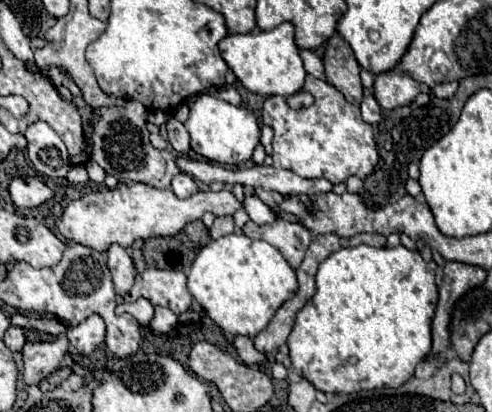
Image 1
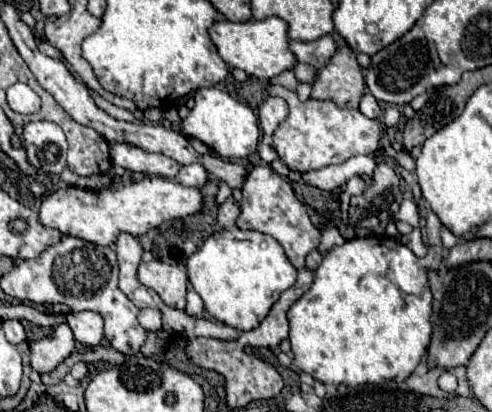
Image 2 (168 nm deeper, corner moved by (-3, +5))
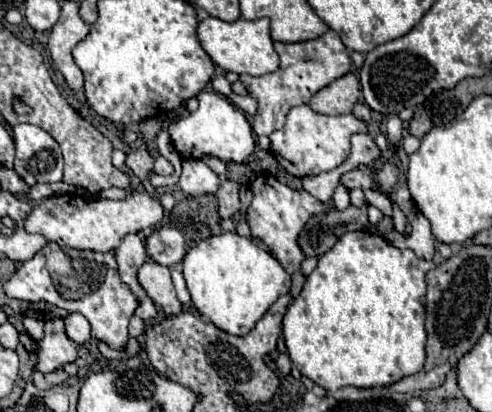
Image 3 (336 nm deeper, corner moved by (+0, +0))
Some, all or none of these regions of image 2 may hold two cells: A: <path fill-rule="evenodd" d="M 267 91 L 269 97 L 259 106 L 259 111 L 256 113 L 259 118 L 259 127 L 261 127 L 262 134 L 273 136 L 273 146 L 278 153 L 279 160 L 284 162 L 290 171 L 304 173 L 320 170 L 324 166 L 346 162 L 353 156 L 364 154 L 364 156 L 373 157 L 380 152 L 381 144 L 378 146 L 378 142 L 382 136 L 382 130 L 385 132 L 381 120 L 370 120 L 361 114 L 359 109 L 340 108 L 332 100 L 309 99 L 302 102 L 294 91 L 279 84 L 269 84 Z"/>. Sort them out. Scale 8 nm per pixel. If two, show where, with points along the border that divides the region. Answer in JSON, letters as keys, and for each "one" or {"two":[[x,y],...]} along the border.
{"A":{"two":[[269,97],[281,98],[288,110],[287,115],[275,128],[272,135]]}}

